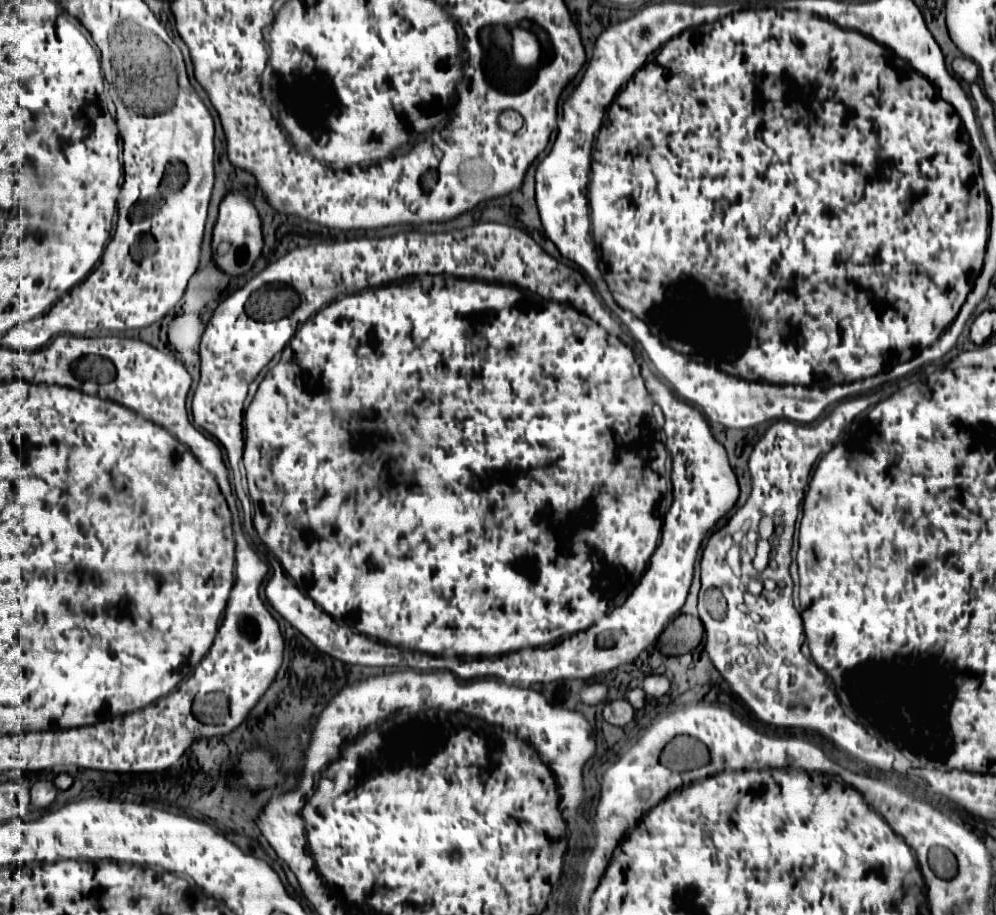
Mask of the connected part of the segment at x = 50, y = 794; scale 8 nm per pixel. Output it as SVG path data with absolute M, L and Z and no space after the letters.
M37 782L31 788L31 804L35 808L47 808L57 796L57 788L53 782Z

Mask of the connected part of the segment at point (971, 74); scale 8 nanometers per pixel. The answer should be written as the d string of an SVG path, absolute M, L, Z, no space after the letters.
M955 58L953 64L951 64L951 68L953 68L953 72L955 72L959 78L963 78L963 80L969 82L969 84L973 84L973 82L977 80L977 76L979 76L979 68L977 68L975 62L969 60L969 58Z

